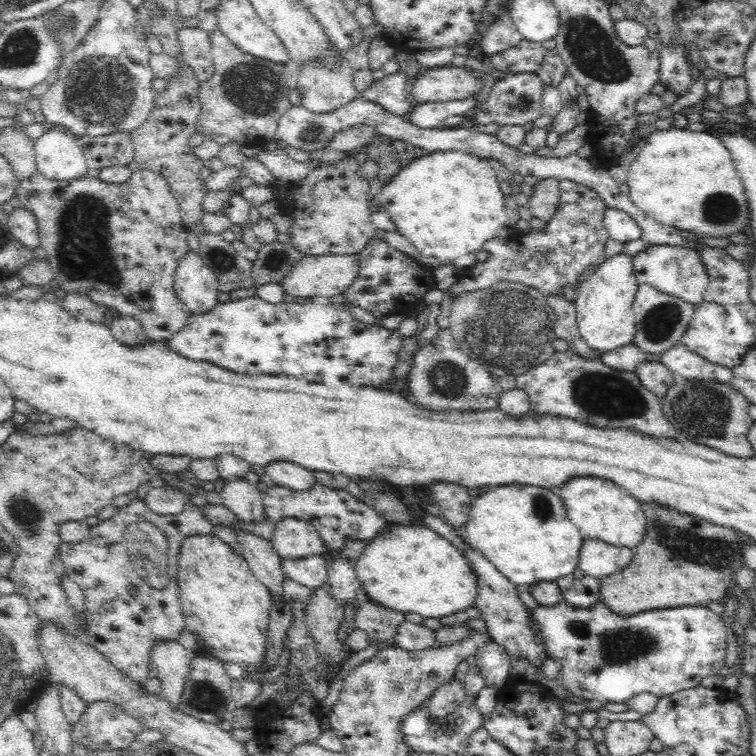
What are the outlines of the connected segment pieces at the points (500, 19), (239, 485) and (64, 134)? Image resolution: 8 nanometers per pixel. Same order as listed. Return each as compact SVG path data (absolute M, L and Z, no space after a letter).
M506 12L500 14L489 26L484 26L481 31L482 52L485 56L513 48L523 39Z
M245 478L221 479L218 492L223 504L241 521L260 522L260 520L264 520L262 493L256 485Z
M46 127L41 136L33 140L34 161L37 172L48 180L68 180L86 176L88 170L76 136L67 129Z

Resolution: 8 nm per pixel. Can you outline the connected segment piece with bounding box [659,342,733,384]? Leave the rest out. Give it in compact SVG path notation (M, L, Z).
M681 342L660 354L659 361L681 379L712 379L730 384L733 377L730 368L702 358Z

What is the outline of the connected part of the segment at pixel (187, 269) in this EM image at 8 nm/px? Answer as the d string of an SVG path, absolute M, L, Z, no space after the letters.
M189 249L176 268L173 289L192 315L214 308L219 282L202 262L196 251Z

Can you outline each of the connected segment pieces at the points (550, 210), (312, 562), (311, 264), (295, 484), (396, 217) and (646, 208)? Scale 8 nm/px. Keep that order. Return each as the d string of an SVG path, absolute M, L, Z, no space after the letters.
M547 178L532 186L527 205L531 214L542 222L548 222L552 214L556 213L559 204L559 182L556 178Z
M331 554L308 555L300 559L281 559L286 576L302 586L319 589L327 584L329 557Z
M357 255L303 256L282 278L280 286L285 294L300 296L300 298L342 295L358 274L358 259L356 258Z
M289 461L272 462L265 467L265 473L274 480L276 485L290 490L308 490L317 482L312 471Z
M440 151L424 154L413 160L396 176L384 184L379 198L384 211L418 252L432 256L450 265L459 256L475 253L482 249L484 242L498 236L498 230L506 226L505 194L500 191L499 179L486 160L464 151Z
M684 128L657 130L641 142L641 151L632 162L628 174L629 197L648 216L660 224L670 225L680 232L693 232L700 236L730 238L749 228L749 204L741 183L741 178L734 168L730 153L714 133L690 131Z

